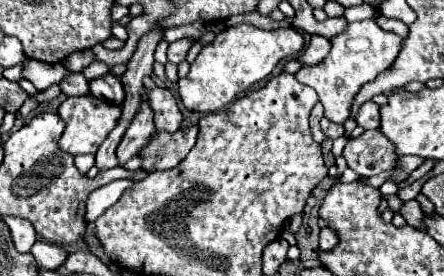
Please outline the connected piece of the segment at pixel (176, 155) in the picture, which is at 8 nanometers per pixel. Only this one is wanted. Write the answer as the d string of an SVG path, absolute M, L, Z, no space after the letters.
M197 126L179 128L177 132L153 132L153 138L149 140L149 146L137 154L141 158L141 170L143 172L155 172L155 170L169 170L177 166L179 160L183 160L191 146L197 140Z

